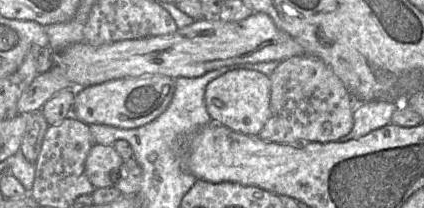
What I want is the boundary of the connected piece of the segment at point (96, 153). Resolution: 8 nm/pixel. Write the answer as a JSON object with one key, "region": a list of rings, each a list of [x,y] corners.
{"region":[[[94,144],[85,161],[85,174],[95,189],[114,186],[113,175],[124,160],[113,145]]]}

